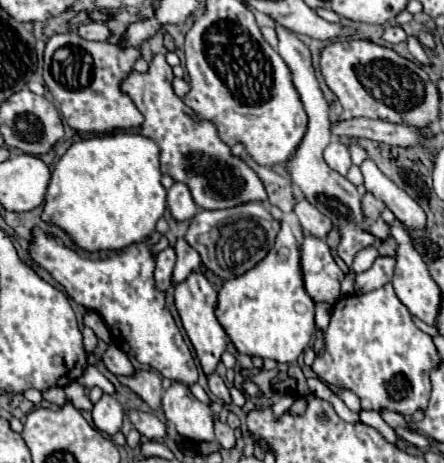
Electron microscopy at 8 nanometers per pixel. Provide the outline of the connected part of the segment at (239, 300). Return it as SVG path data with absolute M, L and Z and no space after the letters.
M282 222L276 244L260 264L246 274L224 282L218 292L216 316L240 354L290 364L310 344L316 330L314 300L304 290L298 242L286 222Z

